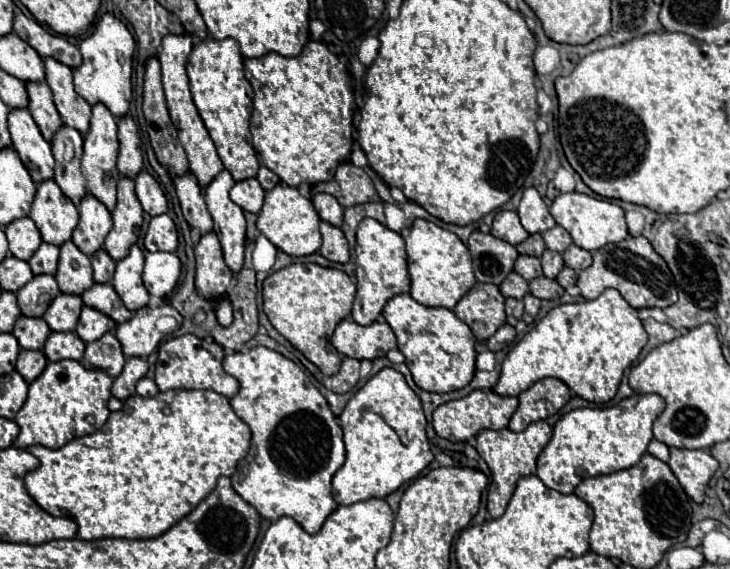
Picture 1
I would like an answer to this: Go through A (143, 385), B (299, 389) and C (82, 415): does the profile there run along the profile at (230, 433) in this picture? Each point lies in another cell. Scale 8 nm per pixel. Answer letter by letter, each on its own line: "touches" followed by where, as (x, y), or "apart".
A: touches (146, 396)
B: touches (245, 424)
C: touches (69, 440)

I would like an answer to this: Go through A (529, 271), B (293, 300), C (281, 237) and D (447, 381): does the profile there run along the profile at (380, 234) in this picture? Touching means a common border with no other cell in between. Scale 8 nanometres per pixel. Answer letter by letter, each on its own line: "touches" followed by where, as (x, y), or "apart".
A: apart
B: touches (354, 296)
C: apart
D: touches (388, 300)

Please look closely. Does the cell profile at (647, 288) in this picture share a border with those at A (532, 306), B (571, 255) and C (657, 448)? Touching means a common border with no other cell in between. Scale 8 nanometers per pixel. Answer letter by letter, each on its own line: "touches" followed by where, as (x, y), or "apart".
A: apart
B: touches (590, 264)
C: apart

